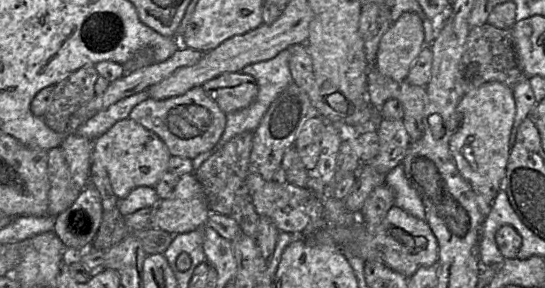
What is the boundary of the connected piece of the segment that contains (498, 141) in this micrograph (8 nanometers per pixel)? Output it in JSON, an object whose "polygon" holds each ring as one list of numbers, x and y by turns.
{"polygon":[[499,82,486,83,464,95,458,105,460,125,450,139,450,151,461,175,478,197,492,205,506,176,510,134,516,115,513,90]]}

